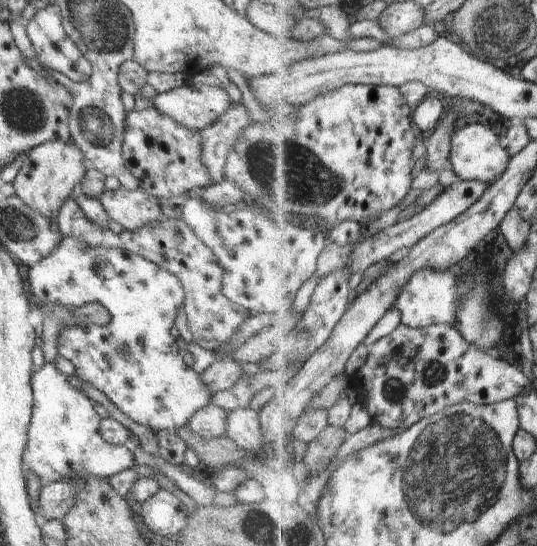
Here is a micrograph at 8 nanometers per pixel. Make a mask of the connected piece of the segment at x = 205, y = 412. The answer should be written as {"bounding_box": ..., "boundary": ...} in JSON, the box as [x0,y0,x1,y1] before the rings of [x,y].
{"bounding_box":[184,403,227,439],"boundary":[[[210,403],[199,409],[184,426],[188,426],[191,432],[206,439],[221,438],[226,436],[227,411]]]}

